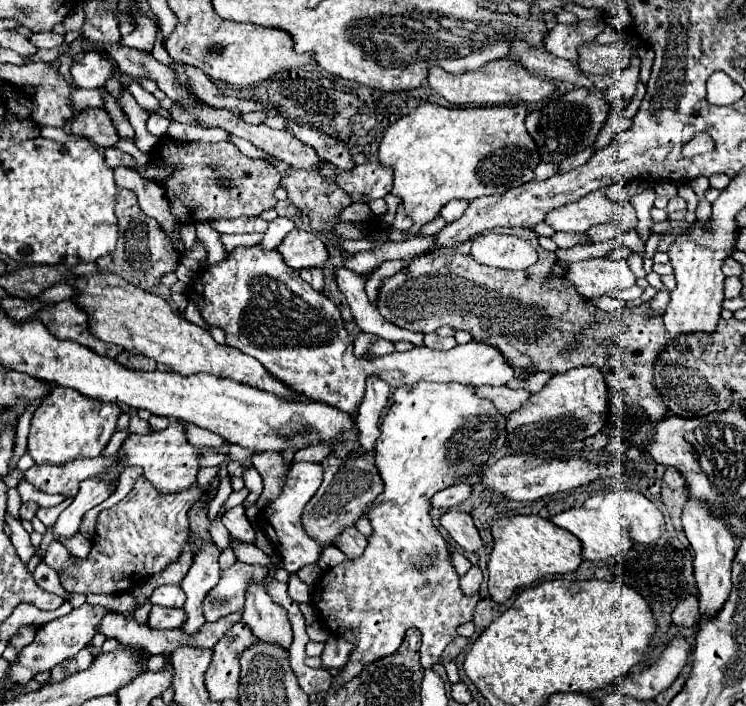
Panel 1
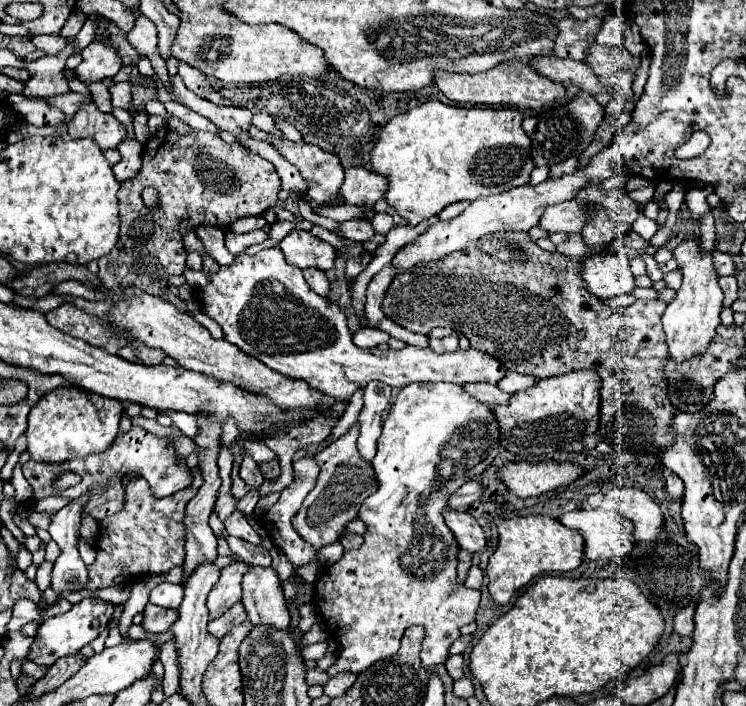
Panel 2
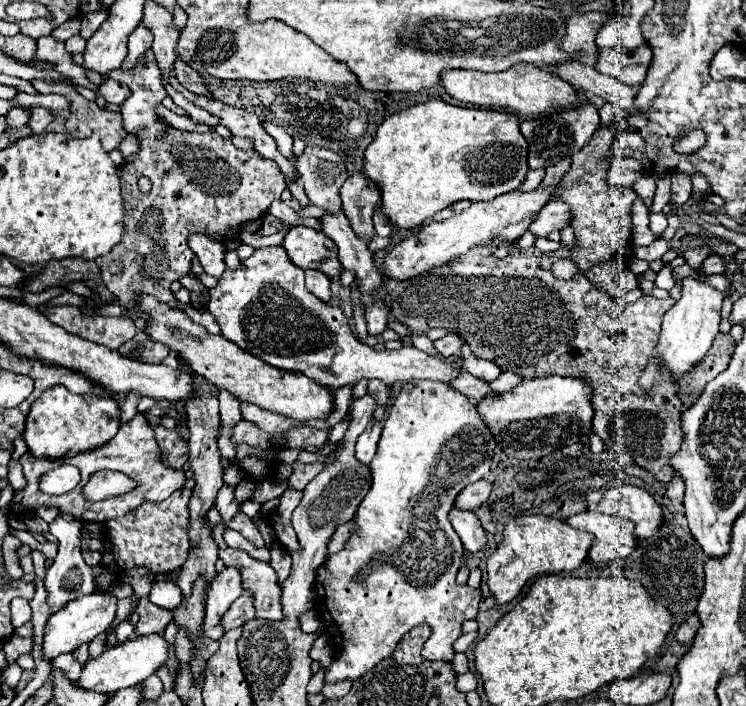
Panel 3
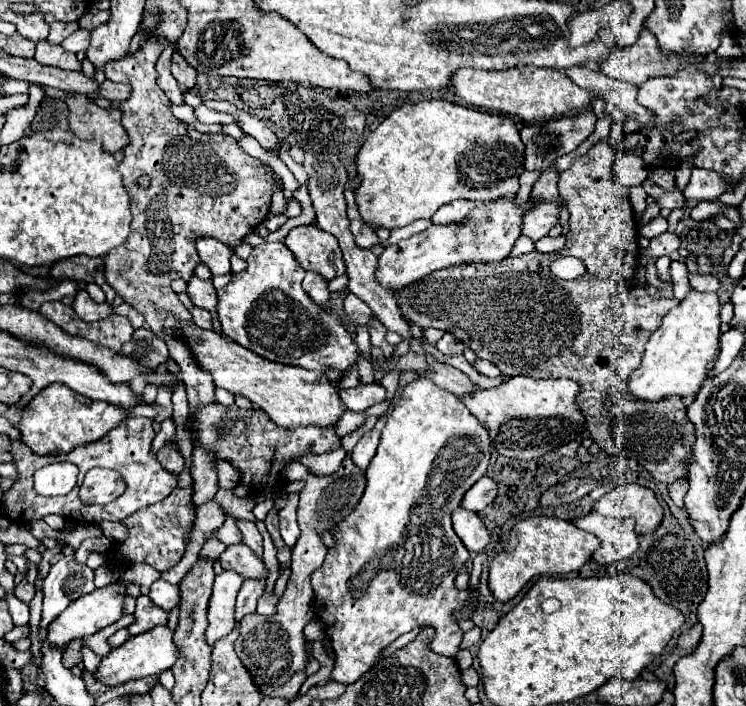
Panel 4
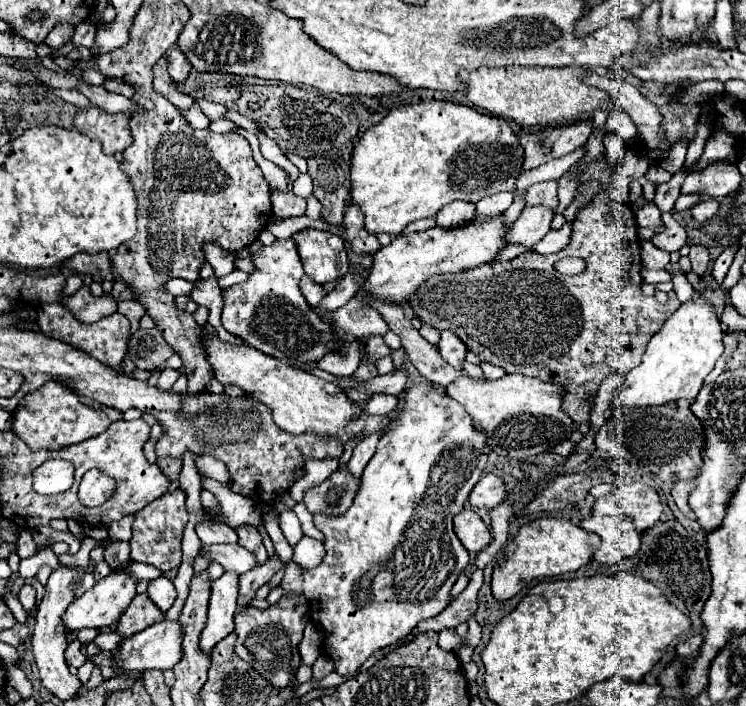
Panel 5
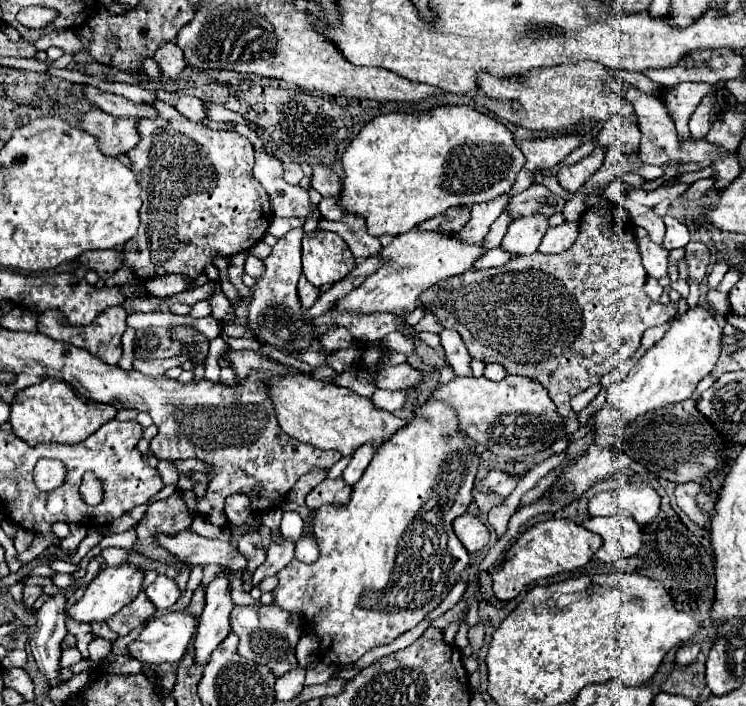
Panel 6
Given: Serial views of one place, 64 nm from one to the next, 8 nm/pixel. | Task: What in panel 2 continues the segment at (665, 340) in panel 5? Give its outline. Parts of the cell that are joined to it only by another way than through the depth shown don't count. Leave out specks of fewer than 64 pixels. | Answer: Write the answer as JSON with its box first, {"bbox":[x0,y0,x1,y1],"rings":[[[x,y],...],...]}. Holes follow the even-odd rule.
{"bbox":[662,240,724,362],"rings":[[[686,240],[682,242],[676,250],[674,250],[674,258],[678,260],[678,266],[682,270],[682,286],[676,294],[676,298],[668,304],[666,312],[662,314],[662,324],[664,324],[664,330],[670,334],[676,326],[682,326],[684,322],[690,322],[698,328],[698,332],[694,334],[694,338],[688,338],[688,340],[666,340],[668,344],[668,352],[670,352],[670,358],[674,362],[686,362],[690,358],[694,358],[696,354],[702,354],[714,334],[716,334],[716,328],[720,324],[720,312],[722,312],[722,300],[724,300],[724,294],[716,282],[718,274],[714,272],[714,266],[712,266],[712,258],[710,254],[706,256],[700,256],[700,248],[698,248],[698,242],[696,240]]]}

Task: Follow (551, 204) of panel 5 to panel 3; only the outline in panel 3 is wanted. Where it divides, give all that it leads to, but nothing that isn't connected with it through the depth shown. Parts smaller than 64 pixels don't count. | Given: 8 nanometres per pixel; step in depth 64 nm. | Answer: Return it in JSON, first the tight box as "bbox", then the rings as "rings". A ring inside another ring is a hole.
{"bbox":[540,158,570,188],"rings":[[[568,158],[568,160],[560,160],[560,162],[554,164],[554,166],[548,166],[548,168],[546,168],[546,176],[544,176],[544,180],[540,182],[540,188],[556,186],[556,184],[560,182],[560,176],[564,176],[564,172],[568,172],[568,164],[570,164],[570,158]]]}

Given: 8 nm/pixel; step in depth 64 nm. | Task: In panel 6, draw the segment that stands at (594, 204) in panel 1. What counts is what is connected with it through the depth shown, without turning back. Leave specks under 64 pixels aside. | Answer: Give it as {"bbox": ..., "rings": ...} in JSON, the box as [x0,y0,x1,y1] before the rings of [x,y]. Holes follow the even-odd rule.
{"bbox":[502,216,548,256],"rings":[[[524,216],[508,226],[508,232],[502,240],[502,248],[514,256],[534,254],[540,246],[540,240],[548,228],[548,218],[544,216]]]}

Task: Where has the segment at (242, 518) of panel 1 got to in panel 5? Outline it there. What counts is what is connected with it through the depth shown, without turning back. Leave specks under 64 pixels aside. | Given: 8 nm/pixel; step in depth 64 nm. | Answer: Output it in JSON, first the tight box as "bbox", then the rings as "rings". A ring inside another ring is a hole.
{"bbox":[236,526,268,564],"rings":[[[240,526],[236,532],[238,532],[238,544],[242,548],[246,548],[248,552],[252,552],[256,556],[258,564],[264,564],[268,560],[268,554],[266,554],[266,548],[262,544],[260,532],[254,526]]]}

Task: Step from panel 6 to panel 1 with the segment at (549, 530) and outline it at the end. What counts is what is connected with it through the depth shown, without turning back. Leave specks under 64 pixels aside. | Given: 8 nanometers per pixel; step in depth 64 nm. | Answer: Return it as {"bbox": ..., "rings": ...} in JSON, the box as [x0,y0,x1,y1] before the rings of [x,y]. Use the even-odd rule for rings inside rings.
{"bbox":[488,516,582,604],"rings":[[[512,516],[494,520],[492,534],[494,550],[488,558],[488,592],[498,604],[504,604],[516,588],[530,586],[550,574],[574,572],[582,562],[582,544],[578,536],[558,528],[542,516]]]}

